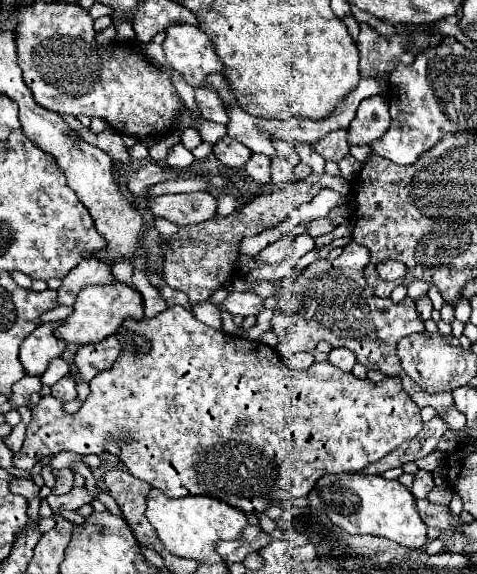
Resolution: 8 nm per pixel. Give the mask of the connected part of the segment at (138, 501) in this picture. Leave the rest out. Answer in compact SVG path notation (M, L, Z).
M121 469L105 471L103 481L107 483L113 499L117 501L127 523L131 525L137 541L147 547L153 547L157 533L145 517L145 497L147 497L151 485L133 477L127 471L121 471Z

